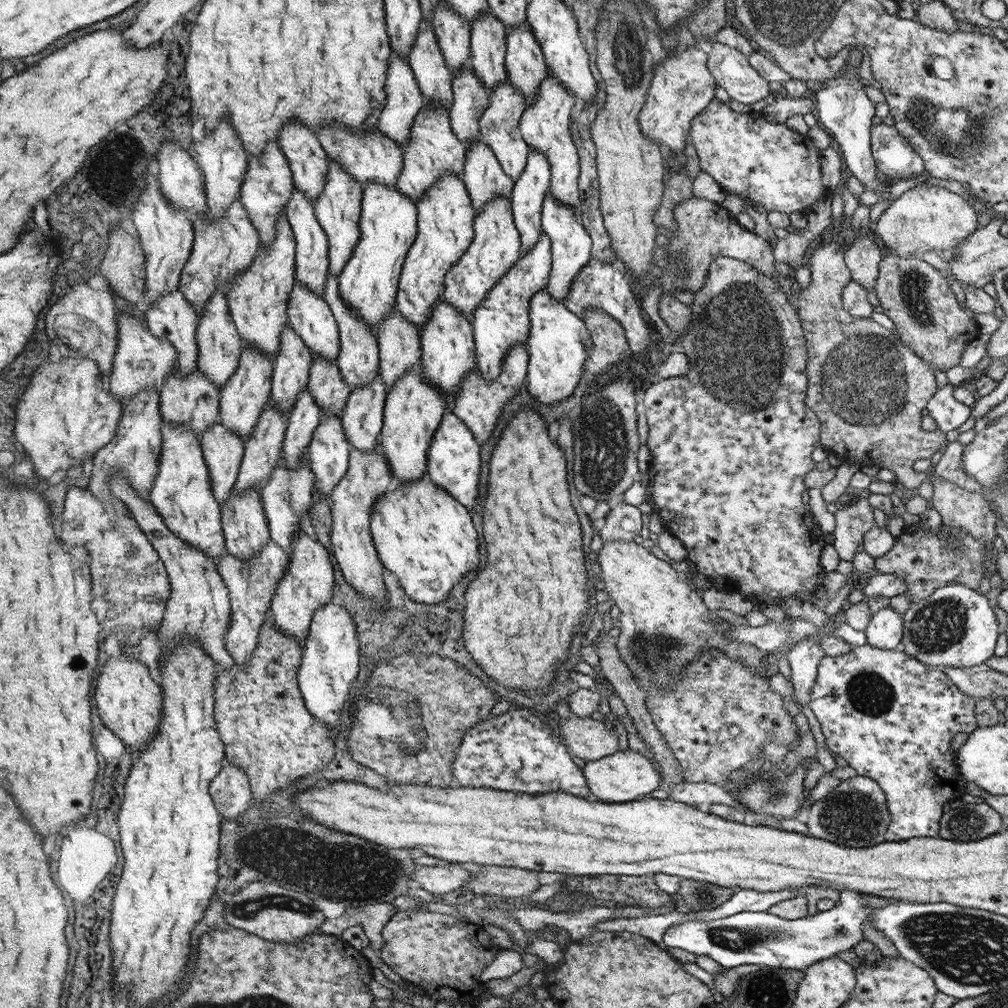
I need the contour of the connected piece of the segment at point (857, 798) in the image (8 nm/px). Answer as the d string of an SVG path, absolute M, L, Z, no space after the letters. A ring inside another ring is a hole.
M865 776L843 780L825 798L813 802L807 814L809 816L805 826L809 828L809 836L827 840L843 848L853 848L853 850L871 848L885 842L885 832L891 820L883 790L873 778L865 778Z

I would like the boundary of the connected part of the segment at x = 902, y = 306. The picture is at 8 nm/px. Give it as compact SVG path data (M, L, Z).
M885 256L879 264L875 292L879 298L879 306L893 322L899 340L909 346L923 362L933 364L943 372L947 372L951 366L957 366L963 348L975 336L979 336L979 328L973 322L975 312L971 312L965 304L959 308L945 278L941 278L939 270L931 268L929 260L923 260L921 256Z

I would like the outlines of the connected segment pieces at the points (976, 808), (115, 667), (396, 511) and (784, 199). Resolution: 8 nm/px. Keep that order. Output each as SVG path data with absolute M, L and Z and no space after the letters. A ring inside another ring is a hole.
M951 804L939 820L939 838L949 842L977 842L1005 832L1001 814L989 804Z
M119 656L117 660L109 658L107 664L103 666L101 674L97 676L93 698L97 700L95 710L103 726L137 754L141 748L147 746L147 742L151 742L157 726L163 720L161 694L163 692L149 678L147 668L143 668L139 660L133 660L129 656Z
M425 476L399 484L373 506L371 536L381 564L397 578L405 600L437 606L453 586L479 566L479 542L467 508Z
M713 98L713 102L693 118L689 136L701 172L709 174L725 194L735 194L739 200L759 204L767 212L801 212L807 218L823 192L827 192L819 172L821 150L807 136L787 130L785 124L769 124L761 114L737 114L729 104Z

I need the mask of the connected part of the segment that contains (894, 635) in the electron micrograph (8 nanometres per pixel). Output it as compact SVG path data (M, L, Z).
M891 606L877 610L865 628L867 646L875 646L877 650L897 650L901 638L903 638L903 616L891 610Z

